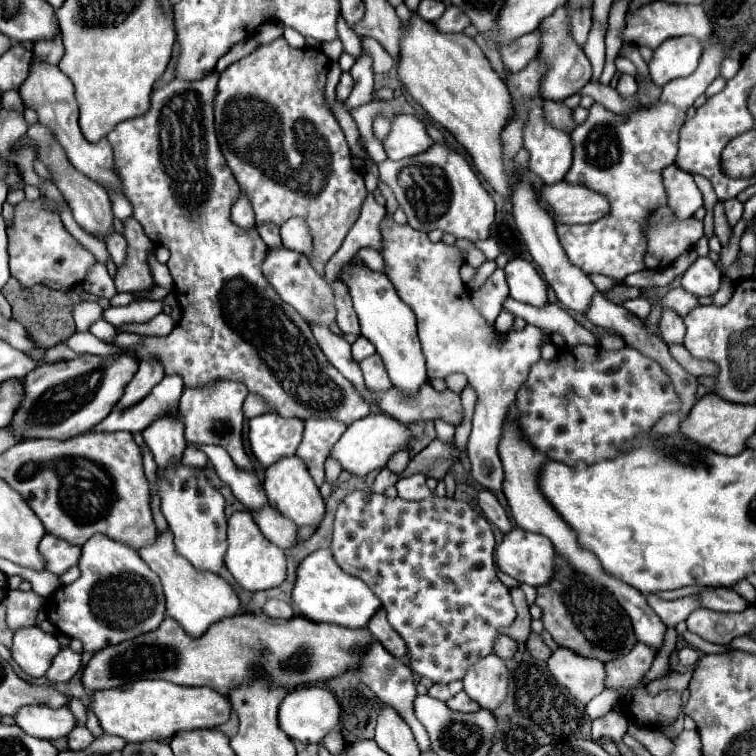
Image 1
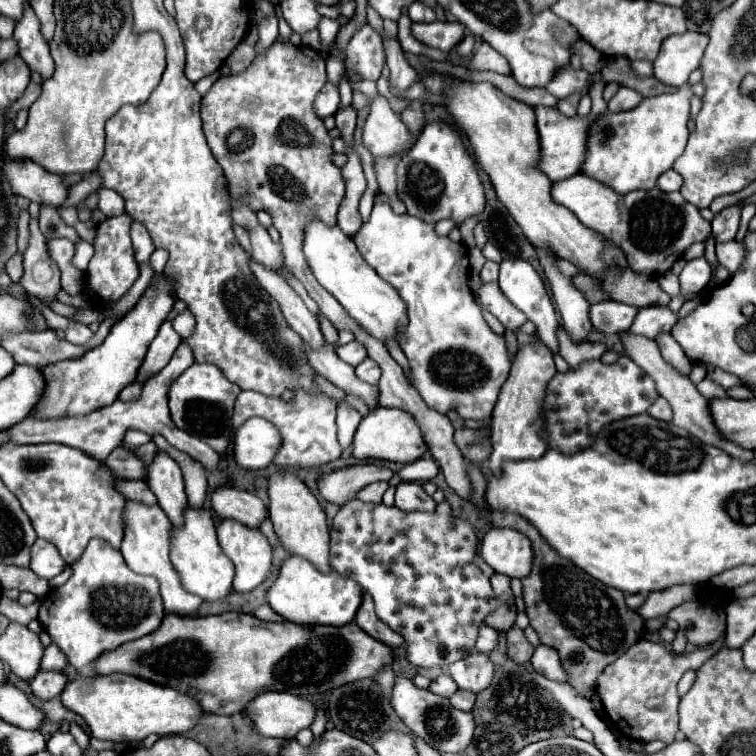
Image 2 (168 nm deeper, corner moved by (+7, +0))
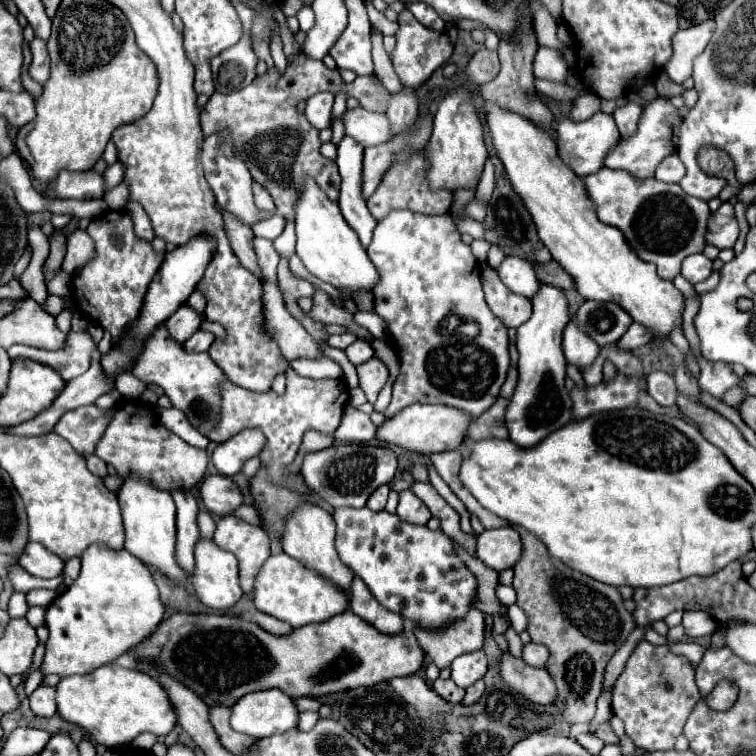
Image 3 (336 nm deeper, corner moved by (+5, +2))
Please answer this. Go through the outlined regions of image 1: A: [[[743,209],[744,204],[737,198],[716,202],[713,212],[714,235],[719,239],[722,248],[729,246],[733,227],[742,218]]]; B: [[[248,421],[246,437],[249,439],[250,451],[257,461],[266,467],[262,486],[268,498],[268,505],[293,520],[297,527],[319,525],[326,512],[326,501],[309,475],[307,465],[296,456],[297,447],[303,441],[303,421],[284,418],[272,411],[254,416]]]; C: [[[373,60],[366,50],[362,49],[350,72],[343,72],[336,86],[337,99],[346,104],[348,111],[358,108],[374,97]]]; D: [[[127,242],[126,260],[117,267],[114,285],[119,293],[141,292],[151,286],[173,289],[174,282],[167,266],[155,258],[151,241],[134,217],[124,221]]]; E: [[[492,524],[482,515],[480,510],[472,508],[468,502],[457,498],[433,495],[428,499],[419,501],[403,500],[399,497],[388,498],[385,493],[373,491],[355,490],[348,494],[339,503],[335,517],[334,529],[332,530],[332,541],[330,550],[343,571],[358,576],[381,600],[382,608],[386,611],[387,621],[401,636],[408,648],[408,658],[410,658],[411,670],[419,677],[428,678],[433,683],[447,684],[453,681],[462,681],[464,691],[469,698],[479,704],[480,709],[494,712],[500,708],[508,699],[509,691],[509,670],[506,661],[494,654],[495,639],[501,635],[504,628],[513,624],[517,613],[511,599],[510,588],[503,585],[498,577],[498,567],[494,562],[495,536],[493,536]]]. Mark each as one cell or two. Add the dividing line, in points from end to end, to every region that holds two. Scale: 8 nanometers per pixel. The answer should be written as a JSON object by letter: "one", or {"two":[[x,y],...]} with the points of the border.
{"A":{"two":[[722,201],[721,207],[726,220],[732,227]]},"B":{"two":[[295,455],[281,456],[266,467]]},"C":{"two":[[350,72],[353,86],[348,96],[343,100]]},"D":{"two":[[152,252],[149,257],[149,264],[150,272],[156,284]]},"E":{"two":[[493,653],[491,652],[481,657],[464,674],[462,681]]}}

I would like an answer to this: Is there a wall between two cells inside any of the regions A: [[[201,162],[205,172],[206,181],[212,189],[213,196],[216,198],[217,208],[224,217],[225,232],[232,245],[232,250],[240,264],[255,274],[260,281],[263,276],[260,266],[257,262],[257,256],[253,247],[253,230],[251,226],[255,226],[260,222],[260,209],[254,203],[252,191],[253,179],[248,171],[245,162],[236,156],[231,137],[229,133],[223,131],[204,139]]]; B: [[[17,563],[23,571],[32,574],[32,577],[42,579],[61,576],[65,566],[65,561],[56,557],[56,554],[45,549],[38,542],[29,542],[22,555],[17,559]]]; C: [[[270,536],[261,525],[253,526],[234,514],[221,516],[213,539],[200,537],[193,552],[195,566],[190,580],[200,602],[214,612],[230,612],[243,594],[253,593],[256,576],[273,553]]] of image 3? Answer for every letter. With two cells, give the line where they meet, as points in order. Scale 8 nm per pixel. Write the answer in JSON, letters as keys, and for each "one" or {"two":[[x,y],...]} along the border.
{"A":{"two":[[217,206],[219,205],[250,227]]},"B":"one","C":{"two":[[213,539],[224,550],[229,551],[237,560],[238,582],[243,593]]}}

